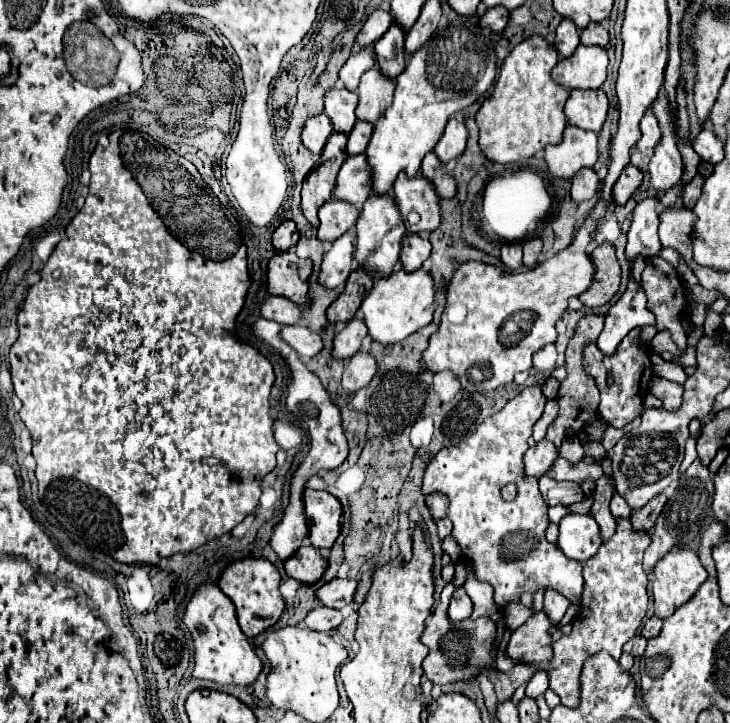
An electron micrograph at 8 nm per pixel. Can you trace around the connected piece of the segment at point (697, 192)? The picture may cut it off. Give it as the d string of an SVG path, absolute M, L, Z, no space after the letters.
M696 175L696 177L684 187L684 199L682 199L682 203L684 203L686 209L694 209L696 201L698 201L700 195L702 195L702 185L704 185L704 177L702 177L702 175Z

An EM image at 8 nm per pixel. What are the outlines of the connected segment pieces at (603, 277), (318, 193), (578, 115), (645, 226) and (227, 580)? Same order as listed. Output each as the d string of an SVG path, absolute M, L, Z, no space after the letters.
M602 243L594 249L592 261L596 265L596 275L592 285L578 297L582 305L594 309L606 305L620 287L620 263L614 255L614 245Z
M332 133L326 149L322 151L316 167L308 173L302 185L302 211L304 217L316 227L318 225L318 209L332 197L332 189L336 185L336 175L342 163L346 161L346 141L348 135Z
M574 89L566 101L564 113L570 125L600 133L608 113L606 93L602 89L594 89L594 91Z
M648 197L636 205L628 231L626 257L656 255L662 249L658 241L658 197Z
M244 559L238 563L232 563L220 577L218 587L232 599L232 603L236 605L236 613L238 613L238 623L240 629L246 637L256 637L262 631L266 631L268 627L272 627L282 611L284 611L284 599L278 591L280 587L280 573L278 569L266 561L266 559Z

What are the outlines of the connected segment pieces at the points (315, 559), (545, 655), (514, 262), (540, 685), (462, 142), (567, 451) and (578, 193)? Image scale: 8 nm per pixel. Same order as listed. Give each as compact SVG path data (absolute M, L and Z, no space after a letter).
M312 545L308 547L300 547L286 563L286 575L304 583L304 585L314 585L316 581L320 581L320 577L324 575L328 567L328 561L320 555L320 551Z
M544 611L534 613L524 625L512 631L506 653L514 661L524 661L524 663L550 661L550 645L552 645L550 629L552 627L562 629L560 623L552 625L552 621Z
M506 243L506 245L502 245L500 259L502 259L502 263L508 269L512 269L512 271L520 269L522 267L522 245L520 243Z
M538 673L538 675L534 675L532 681L528 683L526 695L530 695L532 699L536 699L538 695L544 695L546 689L548 689L548 677L546 677L546 673Z
M452 117L444 129L444 135L434 147L434 153L440 157L442 163L448 163L450 159L462 155L462 151L466 149L466 139L468 139L468 131L464 121L458 117Z
M568 437L566 441L562 441L560 457L564 457L570 463L578 463L580 459L584 459L584 447L578 441L578 437Z
M580 169L572 179L572 199L580 203L594 197L598 193L598 185L600 185L600 179L594 169Z

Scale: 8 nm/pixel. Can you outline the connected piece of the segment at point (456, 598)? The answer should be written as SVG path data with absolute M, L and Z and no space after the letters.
M458 587L454 591L448 613L450 613L450 619L454 619L454 621L462 621L462 619L466 619L466 617L472 615L472 599L464 591L464 587Z

